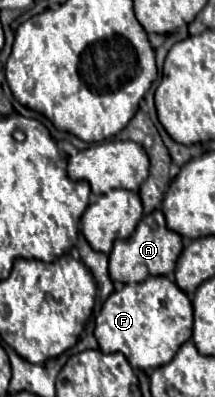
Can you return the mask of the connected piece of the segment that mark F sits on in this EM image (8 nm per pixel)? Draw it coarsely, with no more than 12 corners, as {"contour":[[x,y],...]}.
{"contour":[[168,277],[114,291],[104,353],[166,365],[192,339],[192,303]]}

